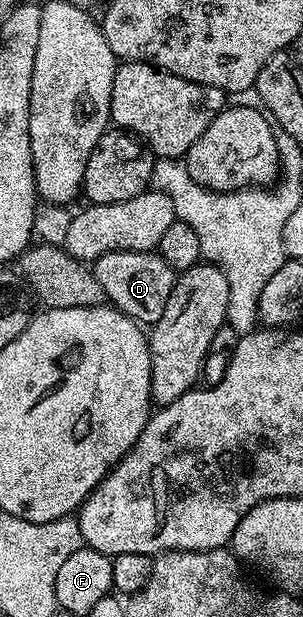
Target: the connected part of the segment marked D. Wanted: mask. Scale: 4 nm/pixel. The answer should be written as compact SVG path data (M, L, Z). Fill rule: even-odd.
M115 251L92 262L91 268L99 287L103 287L108 304L120 309L142 326L151 327L163 315L167 299L171 299L175 274L160 253L150 251Z

